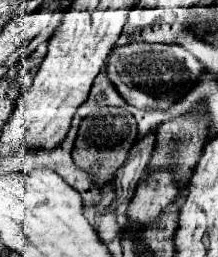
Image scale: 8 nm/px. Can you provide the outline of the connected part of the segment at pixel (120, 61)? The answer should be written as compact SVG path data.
M130 43L126 47L120 47L120 49L114 49L108 57L108 73L110 73L110 79L112 83L116 85L118 93L134 107L138 109L164 109L164 105L170 107L172 99L168 97L168 87L172 83L184 83L186 87L196 79L196 75L200 75L202 71L202 63L188 51L184 51L182 47L176 47L176 45L164 45L164 43Z

